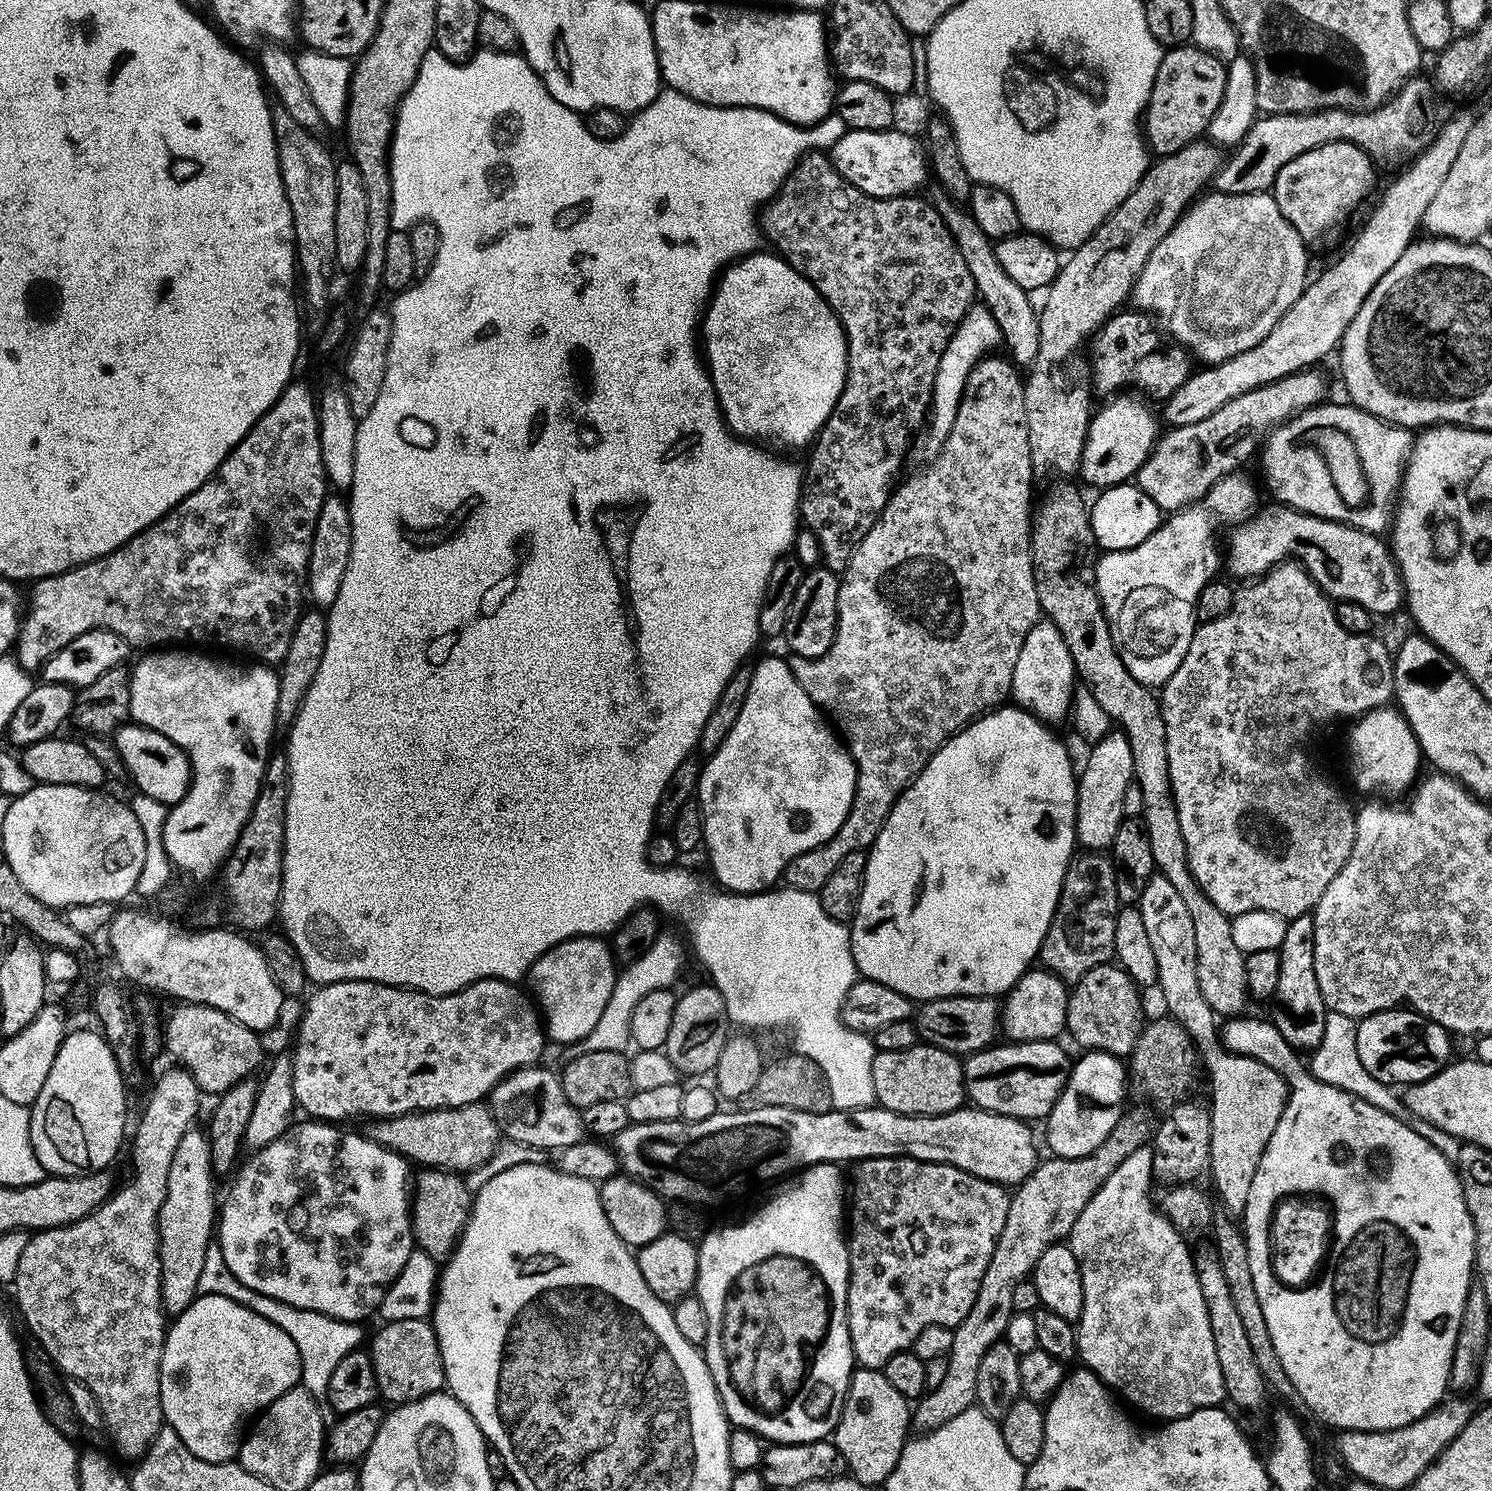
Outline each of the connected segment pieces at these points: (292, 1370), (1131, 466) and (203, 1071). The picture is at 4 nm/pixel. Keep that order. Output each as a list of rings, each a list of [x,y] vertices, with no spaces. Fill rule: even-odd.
[[[197,1295],[196,1301],[185,1312],[181,1312],[179,1316],[175,1317],[171,1321],[170,1327],[165,1331],[162,1362],[160,1363],[160,1397],[162,1398],[164,1418],[167,1427],[174,1429],[178,1434],[178,1438],[182,1438],[186,1450],[190,1450],[190,1454],[202,1458],[207,1464],[227,1464],[235,1461],[239,1457],[240,1445],[253,1417],[268,1408],[270,1402],[274,1402],[274,1398],[282,1398],[282,1394],[286,1394],[286,1390],[295,1388],[299,1384],[300,1351],[298,1346],[294,1346],[290,1334],[286,1334],[286,1330],[278,1330],[278,1326],[274,1326],[274,1322],[254,1314],[254,1310],[250,1310],[225,1296]]]
[[[1116,394],[1111,397],[1109,404],[1104,404],[1095,409],[1092,420],[1088,423],[1088,433],[1086,434],[1086,442],[1082,450],[1082,458],[1078,469],[1078,476],[1081,476],[1088,484],[1093,484],[1096,490],[1103,490],[1114,484],[1122,484],[1131,481],[1135,477],[1136,472],[1142,466],[1142,462],[1146,462],[1146,458],[1152,452],[1158,439],[1158,431],[1156,432],[1156,420],[1158,424],[1158,416],[1151,412],[1142,401],[1141,397],[1124,396],[1128,394]]]
[[[205,1004],[175,1005],[177,1008],[169,1014],[162,1024],[162,1044],[172,1056],[177,1056],[179,1063],[194,1078],[201,1093],[219,1094],[234,1086],[240,1080],[249,1079],[256,1067],[261,1067],[260,1059],[264,1048],[260,1045],[261,1037],[252,1028],[242,1026],[230,1014]]]

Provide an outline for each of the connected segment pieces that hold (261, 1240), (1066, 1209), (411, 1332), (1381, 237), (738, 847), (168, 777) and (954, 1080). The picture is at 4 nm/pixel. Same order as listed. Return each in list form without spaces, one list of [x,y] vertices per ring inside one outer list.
[[[308,1122],[312,1124],[293,1123],[288,1131],[279,1136],[270,1146],[253,1151],[248,1161],[235,1173],[231,1181],[232,1189],[228,1197],[223,1197],[222,1207],[218,1212],[218,1243],[222,1250],[222,1258],[226,1258],[226,1266],[230,1266],[230,1274],[238,1278],[250,1290],[258,1294],[266,1294],[283,1304],[289,1304],[302,1310],[310,1310],[318,1314],[326,1314],[335,1320],[351,1320],[364,1322],[368,1315],[375,1313],[384,1301],[388,1288],[402,1274],[402,1266],[406,1266],[406,1258],[414,1250],[412,1239],[412,1209],[410,1207],[410,1172],[409,1161],[397,1152],[375,1144],[367,1135],[356,1132],[343,1132],[343,1127],[333,1126],[328,1122]]]
[[[1129,1107],[1114,1130],[1110,1130],[1104,1143],[1090,1154],[1078,1158],[1057,1156],[1041,1159],[1036,1169],[1022,1183],[1015,1185],[1006,1210],[1006,1226],[1002,1226],[994,1254],[990,1254],[990,1266],[986,1266],[986,1274],[982,1274],[978,1298],[974,1298],[970,1314],[966,1314],[966,1318],[962,1318],[962,1322],[952,1329],[944,1380],[915,1401],[910,1412],[913,1425],[921,1424],[921,1429],[931,1430],[950,1422],[950,1418],[958,1418],[958,1414],[976,1404],[978,1365],[990,1346],[1001,1343],[1003,1336],[1000,1335],[1014,1319],[1014,1286],[1031,1277],[1038,1258],[1042,1258],[1050,1245],[1061,1243],[1072,1233],[1074,1222],[1078,1222],[1078,1214],[1082,1214],[1086,1202],[1090,1202],[1090,1198],[1123,1160],[1149,1143],[1153,1132],[1154,1120],[1142,1109]]]
[[[431,1319],[390,1320],[380,1327],[384,1328],[377,1330],[370,1355],[381,1397],[385,1401],[388,1399],[389,1405],[409,1404],[445,1387],[444,1363]]]
[[[1454,113],[1441,126],[1440,133],[1433,140],[1431,138],[1427,147],[1411,161],[1413,164],[1397,180],[1389,182],[1388,189],[1381,194],[1368,221],[1361,226],[1352,245],[1341,254],[1340,261],[1330,265],[1316,281],[1313,279],[1305,287],[1298,302],[1294,302],[1294,306],[1282,314],[1274,330],[1270,330],[1270,334],[1266,334],[1258,346],[1223,360],[1221,364],[1193,371],[1186,382],[1182,382],[1182,386],[1168,396],[1163,405],[1163,423],[1165,420],[1165,425],[1177,428],[1190,426],[1190,422],[1202,422],[1202,418],[1210,418],[1214,410],[1222,410],[1230,398],[1238,398],[1295,372],[1303,372],[1306,368],[1319,365],[1319,360],[1326,359],[1331,352],[1333,355],[1339,349],[1340,340],[1350,322],[1354,322],[1354,314],[1362,310],[1362,302],[1366,302],[1370,290],[1374,290],[1382,274],[1386,274],[1386,270],[1390,270],[1390,266],[1402,258],[1408,245],[1417,239],[1416,228],[1418,232],[1434,194],[1438,194],[1450,166],[1454,166],[1454,158],[1458,158],[1458,150],[1462,150],[1462,142],[1466,142],[1466,134],[1470,134],[1473,119],[1473,113]]]
[[[768,656],[751,669],[750,690],[742,714],[722,746],[703,761],[698,803],[704,826],[702,848],[708,851],[712,876],[721,889],[751,894],[771,889],[798,854],[822,846],[846,822],[856,789],[856,764],[841,737],[826,723],[816,703],[798,686],[787,659]]]
[[[129,722],[114,733],[114,743],[124,763],[124,771],[137,784],[139,795],[149,796],[169,806],[182,802],[182,798],[192,785],[192,767],[188,755],[166,734],[148,728],[144,724]]]
[[[921,1042],[906,1050],[877,1052],[872,1059],[876,1104],[903,1116],[937,1116],[965,1107],[964,1065],[961,1057]]]

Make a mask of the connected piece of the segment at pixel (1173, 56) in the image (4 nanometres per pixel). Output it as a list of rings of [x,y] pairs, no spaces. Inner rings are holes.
[[[1191,43],[1165,51],[1142,117],[1142,135],[1157,157],[1169,156],[1187,144],[1195,144],[1207,133],[1218,106],[1222,106],[1227,77],[1225,61]]]

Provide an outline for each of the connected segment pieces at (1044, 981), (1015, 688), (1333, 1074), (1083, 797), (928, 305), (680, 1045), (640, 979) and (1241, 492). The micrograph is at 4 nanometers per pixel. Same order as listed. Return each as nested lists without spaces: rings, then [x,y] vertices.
[[[1033,966],[1018,978],[1013,988],[1009,988],[1002,1000],[1002,1019],[999,1031],[1008,1036],[1009,1041],[1021,1044],[1035,1040],[1056,1040],[1059,1032],[1066,1028],[1066,1006],[1070,988],[1059,980],[1053,972],[1043,966]]]
[[[1044,618],[1026,634],[1026,642],[1022,642],[1022,650],[1018,653],[1018,662],[1014,665],[1011,699],[1021,708],[1028,709],[1033,716],[1040,717],[1045,722],[1060,720],[1069,715],[1074,689],[1077,687],[1078,677],[1076,667],[1070,658],[1070,650],[1066,650],[1066,642],[1062,642],[1062,634],[1052,625],[1052,621]]]
[[[1334,1010],[1329,1013],[1327,1018],[1327,1030],[1319,1047],[1312,1053],[1312,1062],[1308,1064],[1309,1071],[1316,1080],[1326,1082],[1335,1088],[1356,1096],[1360,1101],[1368,1102],[1372,1106],[1385,1110],[1391,1116],[1398,1118],[1404,1123],[1409,1123],[1412,1115],[1403,1099],[1395,1092],[1391,1085],[1378,1082],[1376,1078],[1358,1057],[1357,1046],[1357,1021],[1351,1019],[1349,1013],[1342,1010]]]
[[[1110,730],[1087,750],[1089,752],[1084,760],[1084,772],[1082,768],[1076,781],[1076,839],[1081,849],[1108,850],[1114,842],[1114,834],[1118,834],[1118,826],[1126,818],[1126,790],[1134,783],[1134,753],[1130,750],[1126,734],[1119,730]]]
[[[805,151],[798,163],[792,168],[791,174],[784,180],[784,185],[776,191],[776,195],[763,205],[762,208],[762,236],[765,241],[773,244],[779,255],[784,257],[798,274],[802,274],[818,290],[818,294],[829,306],[836,311],[840,325],[844,327],[844,337],[848,347],[848,369],[846,370],[846,382],[842,386],[842,394],[826,422],[821,426],[819,433],[807,453],[808,465],[805,463],[802,468],[802,479],[800,482],[800,514],[799,519],[816,535],[820,543],[820,556],[823,567],[831,572],[840,574],[848,567],[848,559],[852,552],[862,542],[862,538],[874,526],[874,522],[882,514],[882,510],[888,504],[888,498],[893,491],[892,479],[900,472],[904,464],[904,455],[909,455],[910,445],[914,437],[925,427],[926,417],[929,415],[929,404],[932,401],[932,387],[934,386],[935,375],[938,372],[938,362],[942,359],[943,351],[947,343],[954,335],[956,328],[967,314],[977,299],[976,283],[970,278],[970,270],[966,270],[966,258],[962,258],[962,250],[954,242],[950,230],[946,230],[946,222],[938,214],[938,210],[927,199],[919,200],[919,195],[891,196],[890,198],[874,198],[858,186],[846,182],[842,174],[832,164],[831,155],[823,151]]]
[[[705,982],[682,991],[676,997],[674,1018],[670,1022],[670,1034],[666,1034],[666,1042],[662,1051],[670,1058],[677,1073],[684,1072],[688,1078],[700,1078],[703,1072],[711,1073],[718,1062],[718,1054],[722,1054],[722,1046],[730,1035],[730,1021],[726,1014],[726,1002],[715,984]]]
[[[662,932],[646,953],[642,954],[637,961],[625,965],[617,973],[614,991],[610,994],[610,999],[606,1002],[597,1025],[584,1040],[561,1045],[556,1056],[557,1065],[564,1067],[579,1055],[593,1053],[595,1050],[625,1051],[631,1043],[630,1018],[633,1017],[635,1006],[653,990],[672,988],[683,962],[684,948],[681,942],[674,935]]]
[[[1239,471],[1223,476],[1195,504],[1171,513],[1141,545],[1117,552],[1105,551],[1097,559],[1096,589],[1108,619],[1110,634],[1119,647],[1122,662],[1126,662],[1126,670],[1149,686],[1163,686],[1170,674],[1182,666],[1182,658],[1186,658],[1186,650],[1190,650],[1190,638],[1194,638],[1198,627],[1198,594],[1222,568],[1222,552],[1216,549],[1216,531],[1223,524],[1240,524],[1257,511],[1256,484],[1244,475],[1243,471]]]

